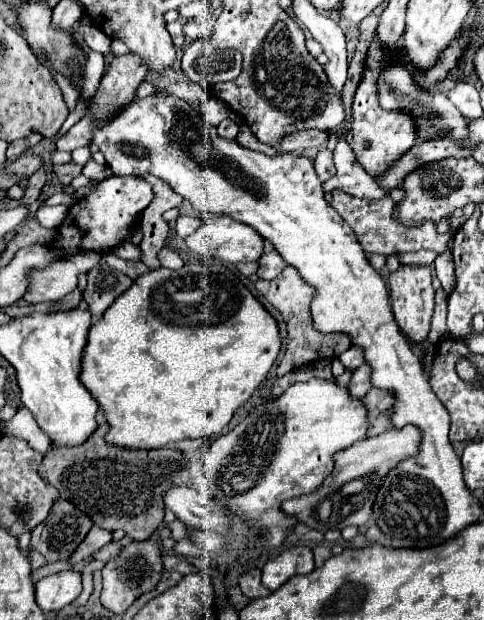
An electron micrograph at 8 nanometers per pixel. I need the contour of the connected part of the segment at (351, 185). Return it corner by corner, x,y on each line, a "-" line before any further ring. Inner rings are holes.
340,140
336,144
334,164
338,172
334,178
322,184
325,193
338,189
344,190
346,194
369,200
378,200
385,196
386,190
356,162
354,152
346,140

